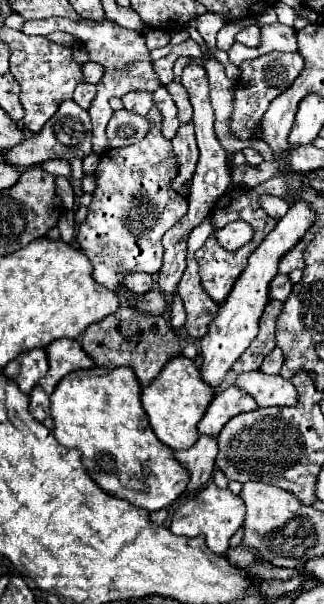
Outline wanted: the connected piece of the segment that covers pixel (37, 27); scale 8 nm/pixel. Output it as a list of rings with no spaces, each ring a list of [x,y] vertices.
[[[47,18],[47,20],[25,20],[21,32],[25,32],[27,36],[47,36],[51,32],[67,32],[73,34],[89,52],[91,62],[99,62],[105,68],[105,76],[101,78],[101,82],[97,84],[97,94],[93,98],[93,104],[89,108],[89,116],[91,116],[91,124],[93,124],[93,152],[95,154],[103,154],[109,148],[107,142],[107,122],[113,114],[109,100],[113,96],[123,96],[131,90],[149,90],[155,92],[161,84],[161,80],[157,78],[153,64],[149,60],[149,50],[145,46],[145,38],[143,34],[135,32],[135,30],[127,30],[117,26],[111,20],[103,20],[103,22],[89,22],[89,20],[81,20],[81,22],[73,22],[69,18]]]

